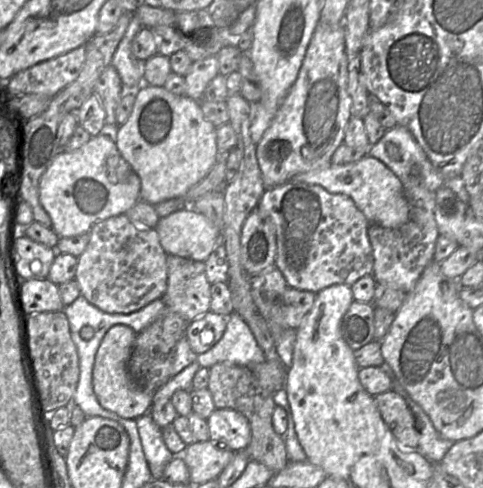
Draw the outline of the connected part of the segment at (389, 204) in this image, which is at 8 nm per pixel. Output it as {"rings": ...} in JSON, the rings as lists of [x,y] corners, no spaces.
{"rings":[[[366,155],[356,162],[343,165],[331,163],[325,168],[300,173],[289,182],[318,184],[331,193],[350,197],[370,224],[398,228],[409,218],[410,207],[402,182],[385,164],[372,156]]]}

